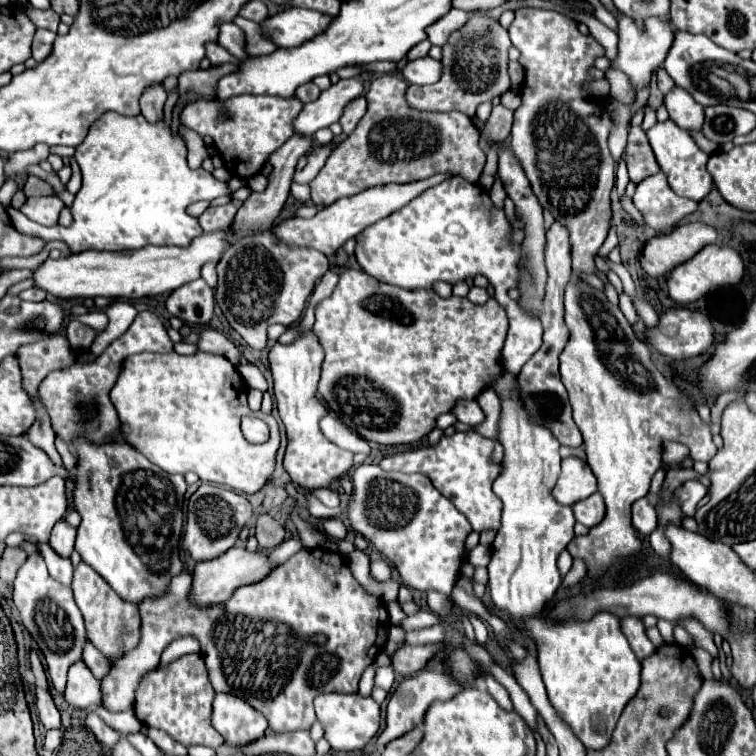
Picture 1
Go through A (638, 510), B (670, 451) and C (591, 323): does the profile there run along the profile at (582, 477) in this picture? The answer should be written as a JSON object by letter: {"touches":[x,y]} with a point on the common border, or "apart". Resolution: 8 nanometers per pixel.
{"A":"apart","B":"apart","C":{"touches":[593,474]}}

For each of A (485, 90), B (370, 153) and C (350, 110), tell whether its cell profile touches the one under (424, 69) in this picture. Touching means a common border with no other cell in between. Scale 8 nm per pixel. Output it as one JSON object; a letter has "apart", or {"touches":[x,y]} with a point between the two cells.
{"A":{"touches":[431,83]},"B":{"touches":[404,79]},"C":"apart"}

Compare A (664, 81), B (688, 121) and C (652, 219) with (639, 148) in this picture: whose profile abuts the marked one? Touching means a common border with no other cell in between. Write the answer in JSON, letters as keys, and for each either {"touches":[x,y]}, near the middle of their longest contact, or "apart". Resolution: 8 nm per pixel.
{"A":"apart","B":"apart","C":{"touches":[648,176]}}

